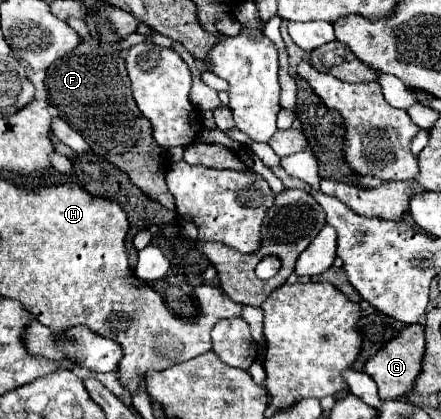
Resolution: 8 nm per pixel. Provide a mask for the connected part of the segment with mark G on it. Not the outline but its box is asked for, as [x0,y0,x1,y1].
[365,324,425,400]

